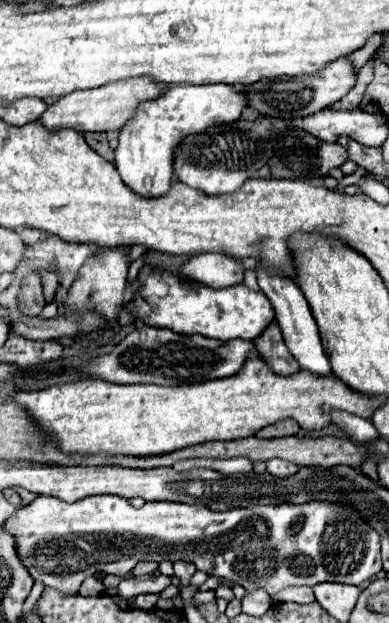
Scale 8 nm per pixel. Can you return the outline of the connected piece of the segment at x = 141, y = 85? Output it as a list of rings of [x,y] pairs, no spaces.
[[[141,76],[141,78],[127,78],[121,82],[105,84],[99,88],[91,88],[91,90],[77,90],[73,94],[67,94],[65,98],[59,98],[55,104],[51,104],[39,120],[49,130],[57,130],[57,126],[73,128],[77,132],[119,130],[121,126],[125,126],[125,122],[129,118],[133,118],[133,114],[137,112],[137,106],[141,102],[159,98],[165,92],[165,88],[167,88],[165,84],[157,84],[157,82],[153,82],[153,78]]]

